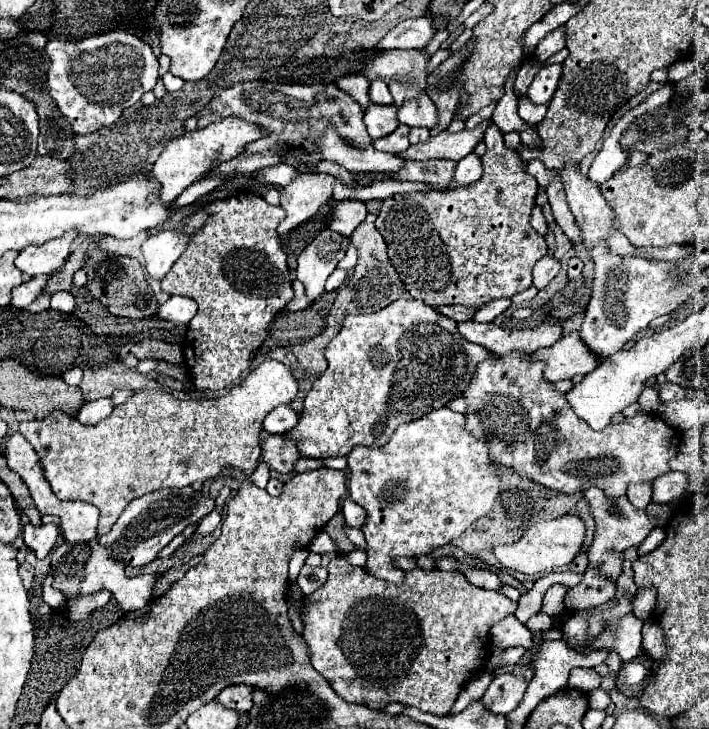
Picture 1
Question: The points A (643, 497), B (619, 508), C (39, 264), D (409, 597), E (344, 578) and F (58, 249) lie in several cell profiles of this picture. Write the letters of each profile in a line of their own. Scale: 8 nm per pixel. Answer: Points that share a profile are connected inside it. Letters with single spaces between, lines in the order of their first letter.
A
B
C F
D E

